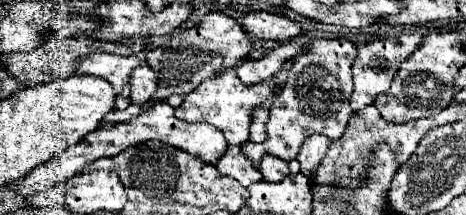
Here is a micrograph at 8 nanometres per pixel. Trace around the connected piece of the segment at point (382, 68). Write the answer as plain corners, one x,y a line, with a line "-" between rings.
402,34
402,36
396,36
396,38
372,40
372,42
366,42
366,44
358,46
358,56
356,56
354,66
352,66
354,92
352,92
352,98
350,98
350,106
352,106
354,112
358,112
364,106
372,104
378,94
388,92
390,82
392,82
400,62
404,62
418,48
420,42
422,42
420,34

